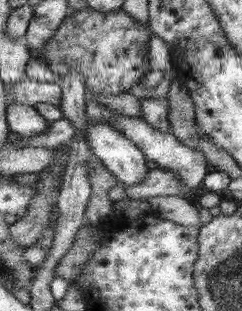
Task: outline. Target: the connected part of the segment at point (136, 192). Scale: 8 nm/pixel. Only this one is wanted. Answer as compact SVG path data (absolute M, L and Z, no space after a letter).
M155 168L149 172L147 179L138 185L125 186L129 200L145 200L156 196L182 196L185 193L182 180L164 168Z

